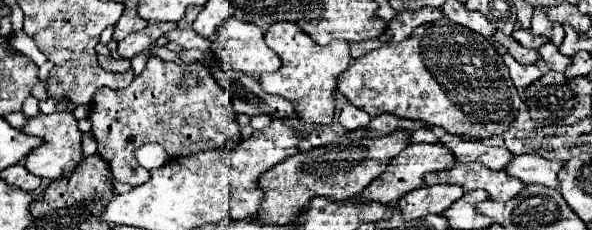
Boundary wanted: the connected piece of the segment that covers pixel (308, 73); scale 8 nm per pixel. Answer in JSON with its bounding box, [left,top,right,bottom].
[259,22,351,124]

